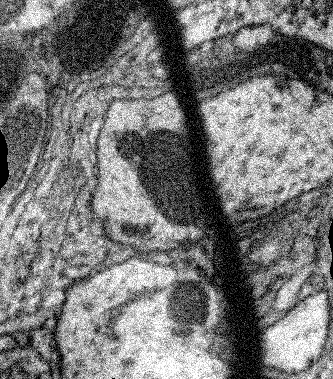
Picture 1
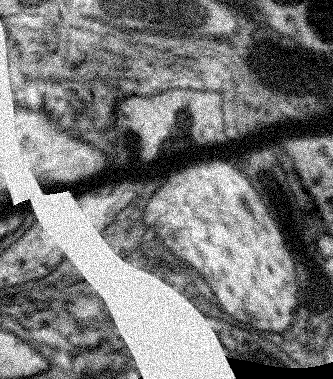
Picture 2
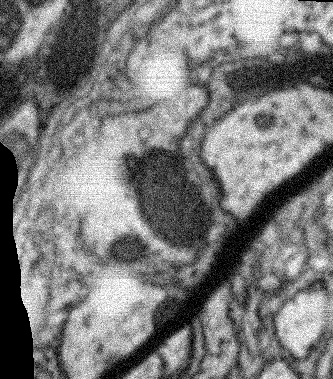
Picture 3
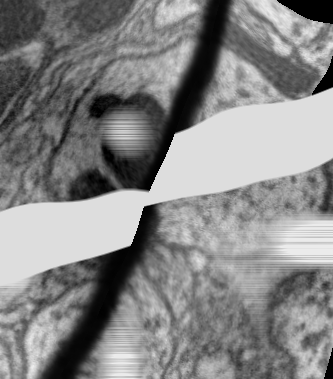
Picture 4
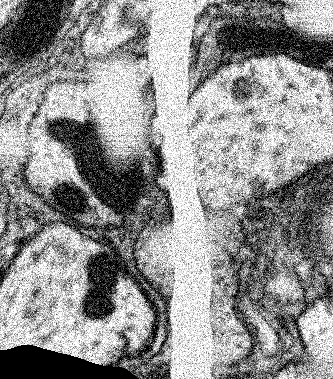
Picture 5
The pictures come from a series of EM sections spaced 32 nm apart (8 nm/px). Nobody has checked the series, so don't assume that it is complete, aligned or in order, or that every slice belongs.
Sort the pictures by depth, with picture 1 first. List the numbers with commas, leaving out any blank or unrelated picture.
1, 2, 3, 5, 4

